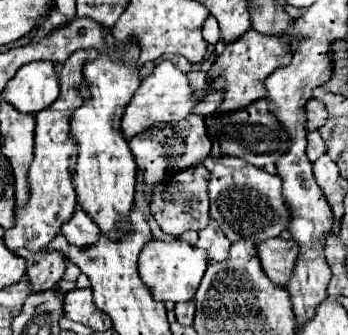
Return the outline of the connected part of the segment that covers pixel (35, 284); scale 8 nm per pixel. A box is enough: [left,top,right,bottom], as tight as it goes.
[16,250,66,290]

